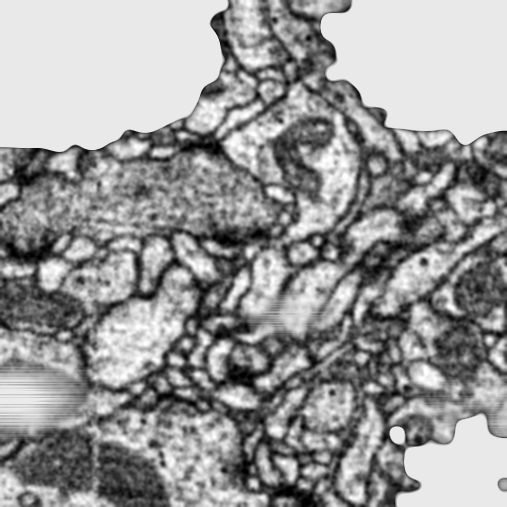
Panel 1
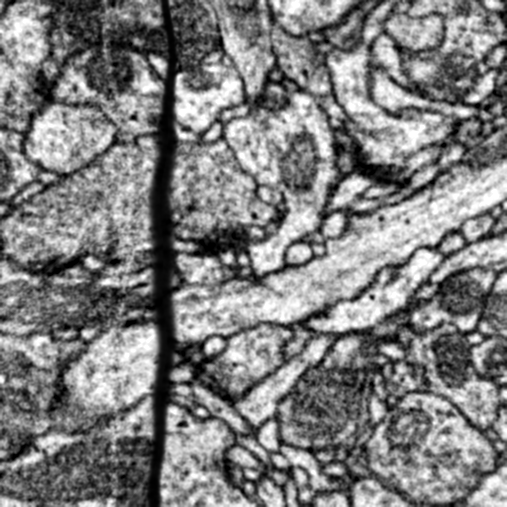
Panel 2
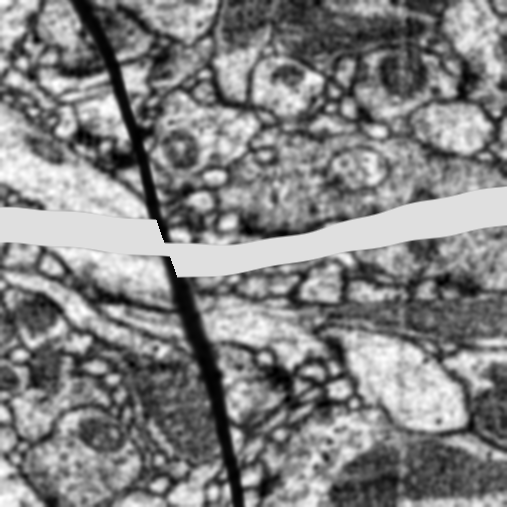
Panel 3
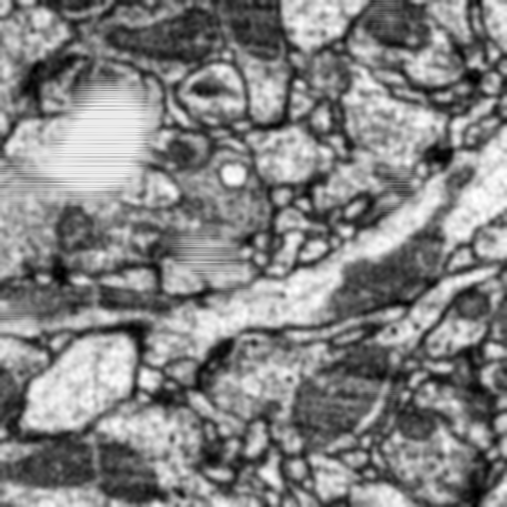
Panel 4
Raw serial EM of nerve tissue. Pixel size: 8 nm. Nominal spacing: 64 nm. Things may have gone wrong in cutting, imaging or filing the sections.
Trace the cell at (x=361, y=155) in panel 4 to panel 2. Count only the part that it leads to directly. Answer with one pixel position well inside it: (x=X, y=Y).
(x=382, y=136)

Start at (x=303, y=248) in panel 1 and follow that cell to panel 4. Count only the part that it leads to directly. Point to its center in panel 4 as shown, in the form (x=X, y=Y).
(x=316, y=248)

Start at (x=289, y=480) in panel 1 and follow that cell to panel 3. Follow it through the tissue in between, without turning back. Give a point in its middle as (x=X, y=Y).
(x=253, y=477)

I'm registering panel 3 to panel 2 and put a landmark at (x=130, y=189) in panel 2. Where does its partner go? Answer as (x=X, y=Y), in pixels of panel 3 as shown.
(x=408, y=171)

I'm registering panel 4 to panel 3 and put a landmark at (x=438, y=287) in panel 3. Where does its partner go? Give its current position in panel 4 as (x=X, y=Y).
(x=60, y=269)

